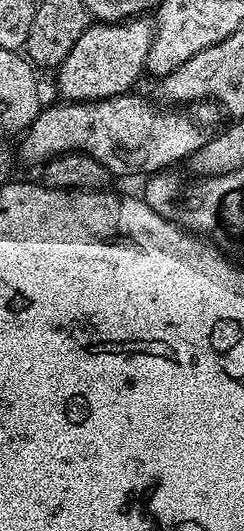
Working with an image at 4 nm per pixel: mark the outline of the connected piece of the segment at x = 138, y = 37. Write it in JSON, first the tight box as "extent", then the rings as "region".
{"extent":[55,19,154,101],"region":[[[133,19],[115,23],[92,23],[74,43],[70,55],[55,70],[56,85],[64,101],[101,101],[127,93],[145,72],[148,64],[148,44],[154,25],[148,19]]]}

